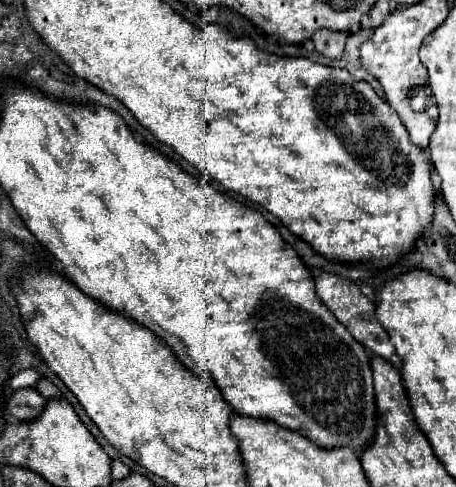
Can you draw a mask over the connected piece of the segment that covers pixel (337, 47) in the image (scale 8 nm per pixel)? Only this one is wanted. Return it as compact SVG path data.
M316 30L316 34L312 36L312 42L316 46L316 50L328 58L340 58L344 52L344 44L346 44L346 36L344 32L334 32L334 30Z

